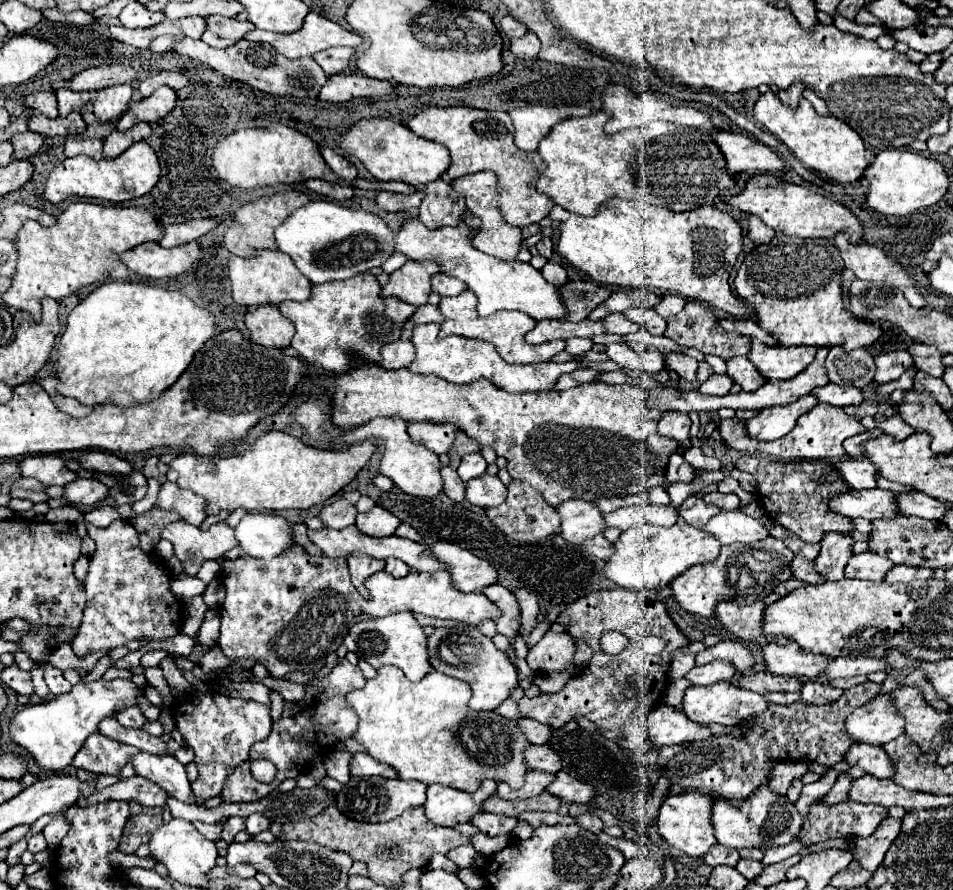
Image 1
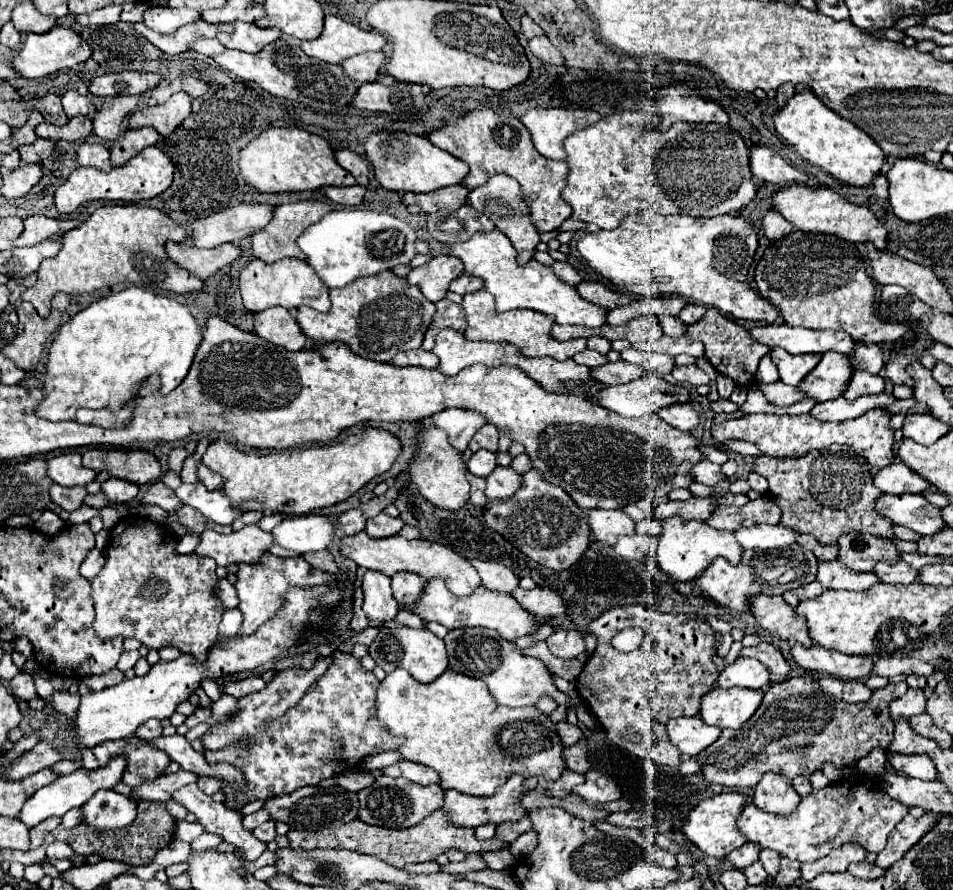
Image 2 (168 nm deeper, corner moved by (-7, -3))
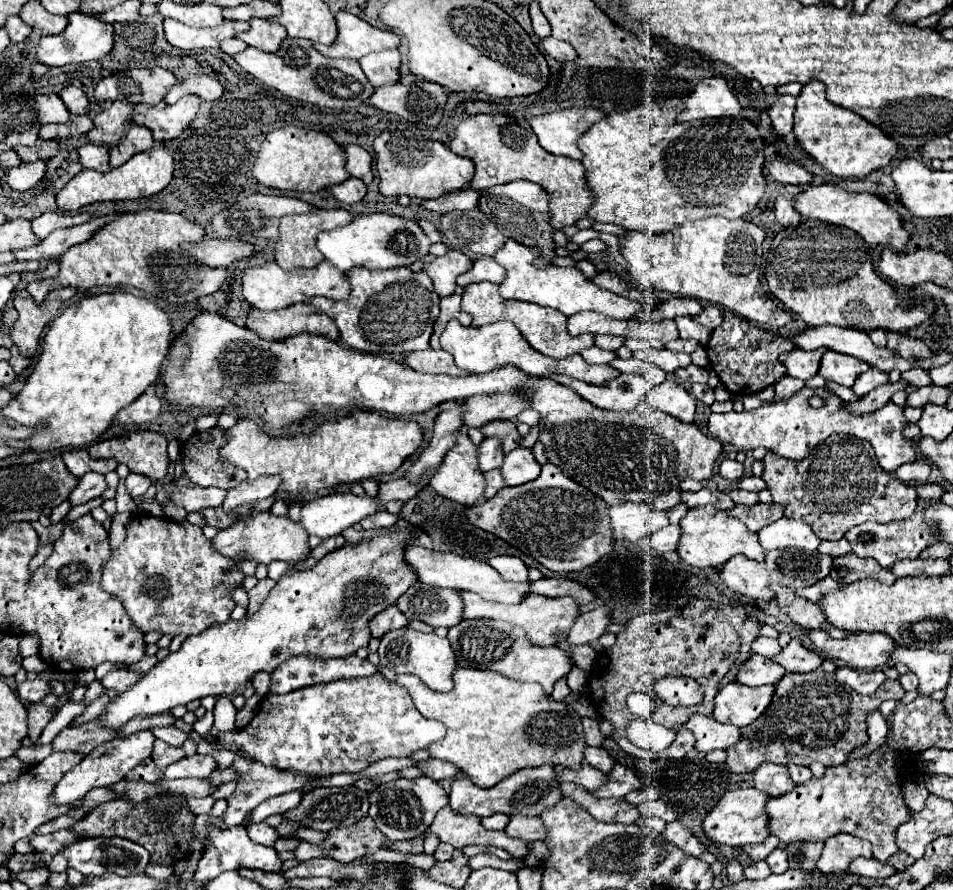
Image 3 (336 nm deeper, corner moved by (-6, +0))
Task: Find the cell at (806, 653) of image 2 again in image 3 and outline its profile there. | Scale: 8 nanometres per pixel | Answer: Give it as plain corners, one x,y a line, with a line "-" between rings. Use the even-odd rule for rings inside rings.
814,630
808,632
812,648
828,660
834,660
838,666
850,666
856,670
876,670
888,662
890,652
894,650
894,640
884,634
852,634
842,640
826,636
826,632

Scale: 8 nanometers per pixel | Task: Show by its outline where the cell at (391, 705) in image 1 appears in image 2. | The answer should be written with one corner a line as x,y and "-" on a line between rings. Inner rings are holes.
395,669
393,673
389,673
381,681
381,687
377,691
377,719
393,735
405,737
405,743
397,749
403,759
433,767
441,775
443,789
457,789
467,795
489,797
499,785
507,781
511,773
519,773
523,777
545,775
547,779
555,781
567,769
563,759
565,745
559,739
557,723
553,723
547,713
537,711
537,707
533,705
525,709
503,707
491,697
487,683
463,673
455,673
451,669
427,685
417,683
403,669

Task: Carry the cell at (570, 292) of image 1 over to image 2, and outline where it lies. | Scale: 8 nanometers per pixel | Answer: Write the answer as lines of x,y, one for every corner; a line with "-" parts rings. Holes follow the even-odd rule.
583,281
583,283
577,285
577,291
583,295
583,299
589,299
591,303
599,303
601,307
605,307
609,311
615,309
615,307
621,307
621,305
631,303
631,297
629,295
619,293
619,291
613,291
607,285
603,285
603,283

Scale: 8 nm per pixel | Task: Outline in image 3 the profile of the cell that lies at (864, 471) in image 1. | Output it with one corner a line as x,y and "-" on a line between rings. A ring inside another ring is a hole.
916,460
916,462
910,462
910,464
902,464
894,470
894,478
896,480
902,480
906,484
924,484
930,476
930,470
932,466
924,460

